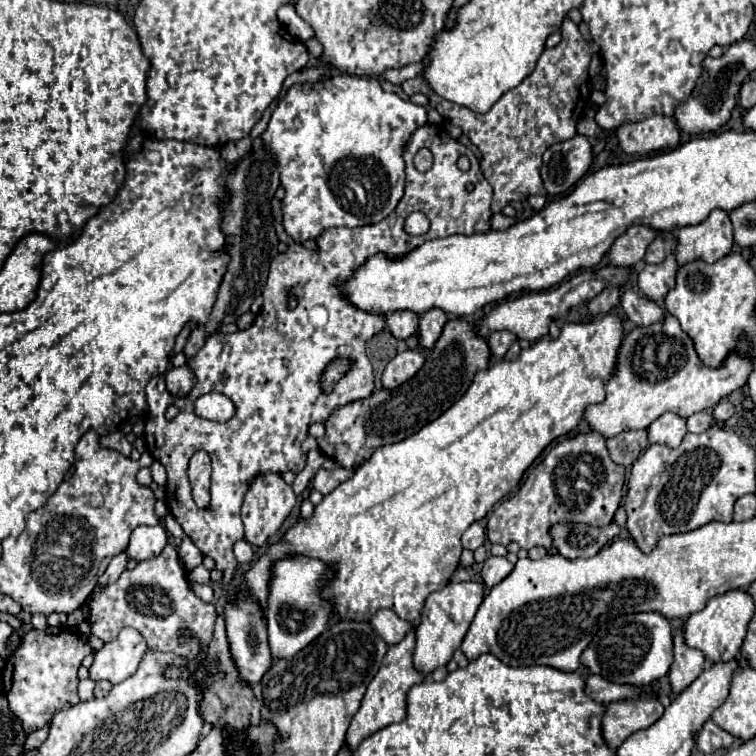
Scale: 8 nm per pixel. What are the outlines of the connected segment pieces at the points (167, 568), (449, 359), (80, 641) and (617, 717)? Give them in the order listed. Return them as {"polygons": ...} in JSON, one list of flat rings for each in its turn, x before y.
{"polygons":[[[166,545,158,557,140,561,134,569,126,569,116,583,106,585,104,589,96,587,92,597,88,599,88,607,88,623,92,627,92,635,100,637,104,643,116,639,122,627,134,627,144,635,148,649,172,651,182,657,194,657,200,643,180,645,178,631,188,625,190,631,206,645,212,639,214,621,218,615,212,603,204,603,192,593,186,579,186,569,182,567,178,553,172,545]],[[448,321,440,339,428,353,424,367,412,379,396,389,380,389,368,399,352,401,340,409,334,409,328,421,324,421,326,433,322,439,318,439,318,449,344,469,356,469,370,459,374,449,404,441,430,421,438,419,468,391,476,371,488,367,488,343,474,333,474,325,466,321]],[[48,627,44,631,30,629,22,635,18,649,4,661,2,681,10,711,22,721,24,731,42,729,56,709,78,703,78,669,86,655,92,655,88,641,66,627]],[[634,699,606,705,602,731,608,747,616,751,632,733,654,725,662,713,664,707,658,699]]]}

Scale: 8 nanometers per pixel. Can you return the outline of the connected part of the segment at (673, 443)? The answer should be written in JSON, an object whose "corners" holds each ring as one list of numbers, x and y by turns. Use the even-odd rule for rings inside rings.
{"corners":[[664,413,648,427,650,443,662,443,668,447,678,447,686,433,686,419,676,413]]}

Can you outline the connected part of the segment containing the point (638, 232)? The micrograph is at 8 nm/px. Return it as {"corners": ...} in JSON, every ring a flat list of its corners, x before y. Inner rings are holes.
{"corners":[[632,225,620,235,608,251,610,263,616,267,632,267,644,259,646,247,656,239,658,231,648,225]]}

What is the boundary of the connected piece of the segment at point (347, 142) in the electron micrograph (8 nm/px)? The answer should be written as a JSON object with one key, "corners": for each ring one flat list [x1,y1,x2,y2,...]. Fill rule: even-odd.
{"corners":[[338,75,332,77,328,81,322,83,302,83,302,85,294,85,288,89,288,93,280,99,280,103,276,105,276,109,272,111,272,119,266,127,266,131,262,133,264,143,274,149,276,157,278,157,278,169,280,169,280,181,284,181,284,199,282,199,282,219,284,219,284,229,286,233,294,239,294,241,306,241,306,239,316,239,324,229,330,227,360,227,360,225,370,225,370,223,378,223,384,217,388,217,398,201,404,195,404,159,402,159,402,145,408,141,410,133,426,123,426,107,422,105,414,105,410,101,400,99,396,93,386,93,378,79,370,79,370,77,352,77,352,75]]}

